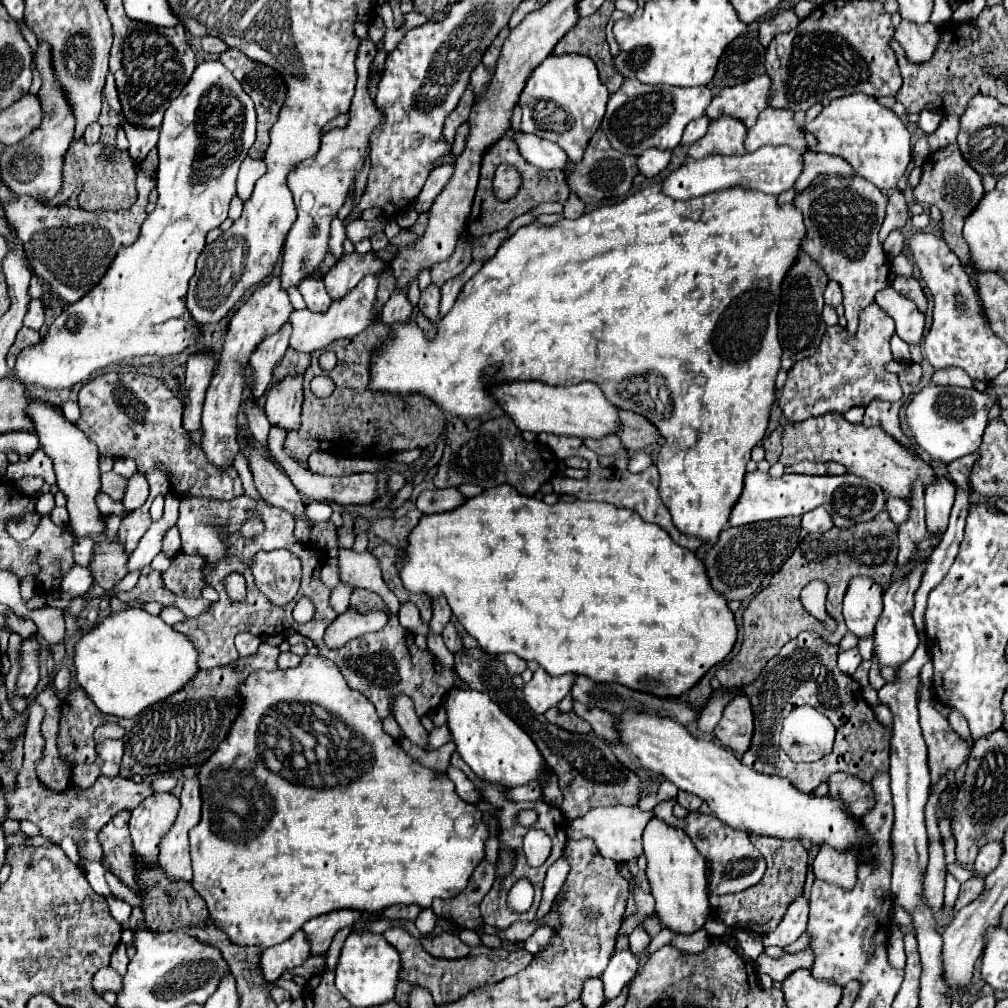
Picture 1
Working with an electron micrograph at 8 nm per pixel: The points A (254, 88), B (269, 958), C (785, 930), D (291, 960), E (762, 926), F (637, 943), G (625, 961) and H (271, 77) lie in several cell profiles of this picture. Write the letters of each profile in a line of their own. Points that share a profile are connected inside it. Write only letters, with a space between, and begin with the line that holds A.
A H
B D
C
E
F
G

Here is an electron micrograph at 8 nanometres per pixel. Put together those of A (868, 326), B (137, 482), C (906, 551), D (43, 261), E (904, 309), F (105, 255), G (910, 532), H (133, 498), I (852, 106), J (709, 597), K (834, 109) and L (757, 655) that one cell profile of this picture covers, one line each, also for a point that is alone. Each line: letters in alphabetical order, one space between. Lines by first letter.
A
B H
C G
D F
E
I K
J
L

